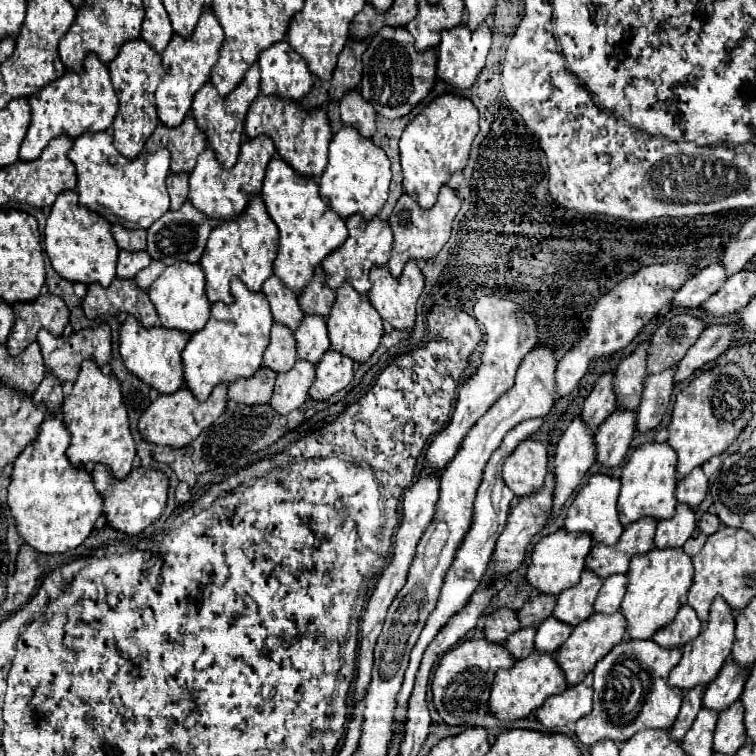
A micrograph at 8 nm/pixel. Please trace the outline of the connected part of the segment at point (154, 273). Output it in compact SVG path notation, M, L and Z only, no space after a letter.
M151 261L149 267L141 269L141 273L137 273L135 283L137 283L141 289L149 289L149 285L163 273L163 269L165 269L165 263L163 263L163 261Z

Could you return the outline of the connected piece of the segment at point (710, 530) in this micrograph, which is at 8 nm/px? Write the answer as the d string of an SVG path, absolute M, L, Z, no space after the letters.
M711 511L703 513L703 517L701 517L701 521L699 521L699 531L701 531L701 533L713 535L719 527L721 527L721 521L715 517L715 513L711 513Z

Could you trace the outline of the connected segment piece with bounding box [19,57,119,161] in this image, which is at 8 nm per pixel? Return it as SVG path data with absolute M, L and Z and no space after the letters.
M85 57L85 69L81 69L81 73L73 73L71 69L67 69L65 75L59 77L53 85L47 85L45 89L29 97L29 103L31 103L31 125L19 151L19 157L23 161L37 159L41 151L47 147L47 143L61 133L75 139L85 131L109 129L119 109L119 99L109 81L107 65L101 65L97 57Z

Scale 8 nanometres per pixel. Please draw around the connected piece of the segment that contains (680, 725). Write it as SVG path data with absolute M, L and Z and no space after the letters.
M703 685L701 689L693 689L693 693L685 693L683 703L681 703L681 711L677 715L677 721L671 727L671 737L673 739L681 741L683 735L687 733L687 729L691 727L691 723L695 721L699 709L701 709L701 697L703 697L705 689L707 689L707 685Z

